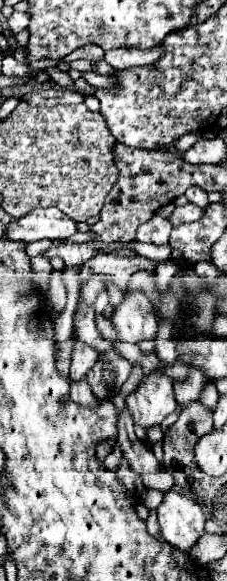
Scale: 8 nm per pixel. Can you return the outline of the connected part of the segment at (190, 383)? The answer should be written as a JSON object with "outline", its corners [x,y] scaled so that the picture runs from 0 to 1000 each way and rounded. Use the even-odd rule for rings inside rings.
{"outline":[[[833,627],[833,644],[824,651],[797,657],[797,654],[771,654],[762,657],[762,671],[771,671],[771,688],[797,695],[797,699],[824,699],[833,692],[850,688],[877,688],[885,675],[903,671],[903,661],[921,657],[921,651],[894,644],[885,633]]]}

